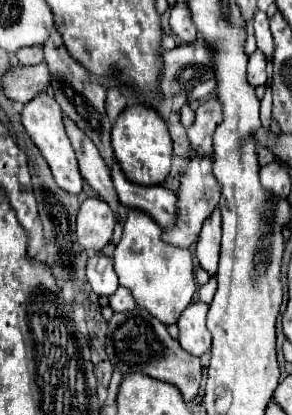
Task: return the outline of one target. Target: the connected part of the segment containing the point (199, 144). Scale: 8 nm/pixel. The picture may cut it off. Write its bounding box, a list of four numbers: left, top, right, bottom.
[187,99,223,157]

